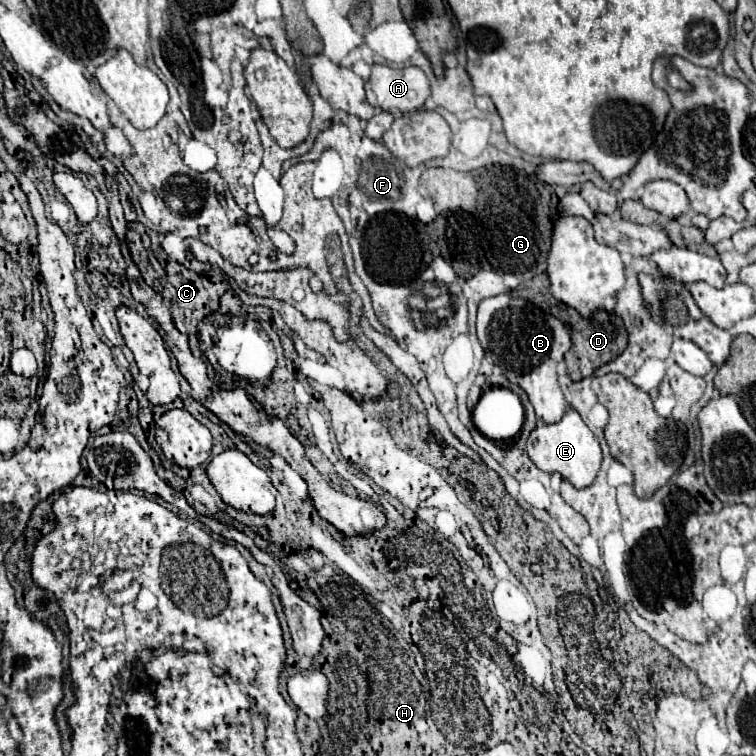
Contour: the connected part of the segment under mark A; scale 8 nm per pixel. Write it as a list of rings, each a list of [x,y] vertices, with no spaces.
[[[373,64],[371,76],[365,82],[365,96],[373,108],[409,114],[419,110],[429,98],[429,80],[415,66],[389,68],[385,64]]]

